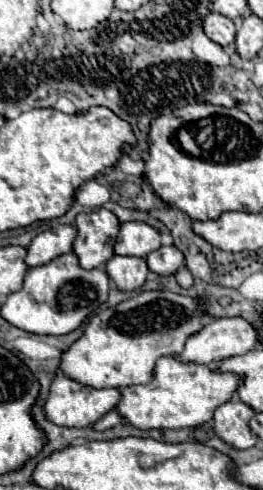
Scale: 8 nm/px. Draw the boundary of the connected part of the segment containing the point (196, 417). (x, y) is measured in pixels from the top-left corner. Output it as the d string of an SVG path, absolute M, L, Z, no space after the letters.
M161 356L155 366L155 376L151 384L121 388L121 402L117 410L127 418L129 424L147 430L167 430L167 428L195 428L209 422L215 410L229 402L239 388L241 378L233 372L217 372L207 364L181 362L173 356Z

